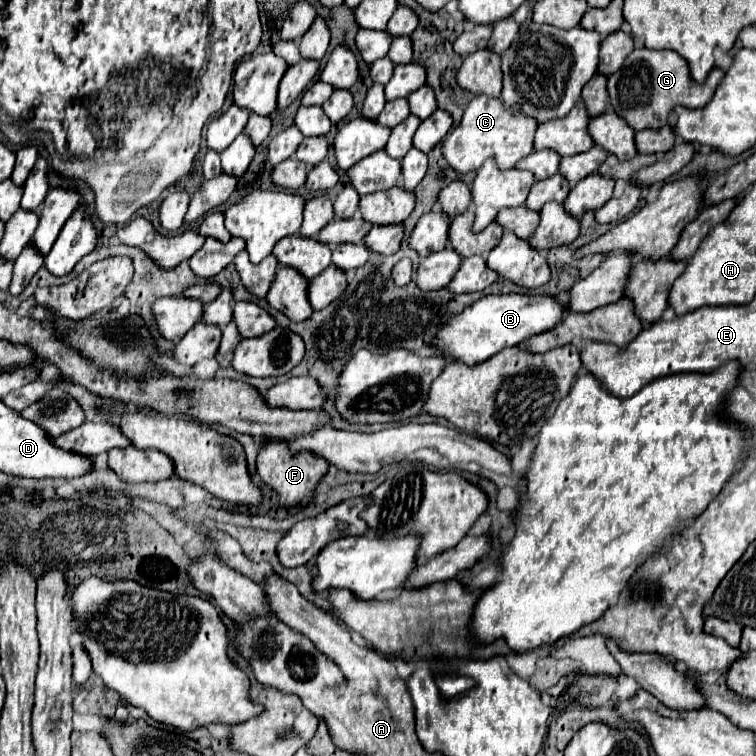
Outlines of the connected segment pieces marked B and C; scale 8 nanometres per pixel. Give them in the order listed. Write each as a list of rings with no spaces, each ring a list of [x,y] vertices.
[[[490,294],[480,298],[472,308],[454,316],[448,326],[442,326],[434,346],[442,352],[452,354],[456,360],[466,364],[478,364],[496,352],[522,344],[538,332],[554,328],[566,316],[566,302],[558,302],[556,296],[536,296],[536,294]]]
[[[478,94],[472,98],[468,108],[464,110],[462,122],[444,138],[442,152],[448,164],[460,174],[478,170],[488,156],[494,156],[498,160],[498,166],[508,170],[508,168],[514,168],[520,158],[534,152],[536,128],[538,128],[538,122],[526,116],[518,106],[506,108],[500,98]]]

